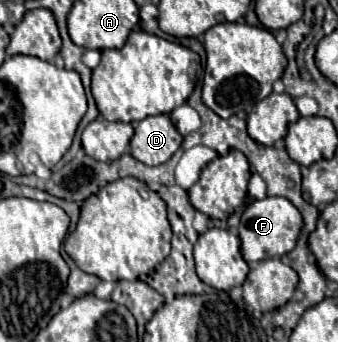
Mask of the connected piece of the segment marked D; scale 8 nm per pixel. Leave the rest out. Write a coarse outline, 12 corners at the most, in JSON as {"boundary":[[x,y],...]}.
{"boundary":[[167,114],[135,126],[131,154],[149,166],[167,162],[183,136]]}

